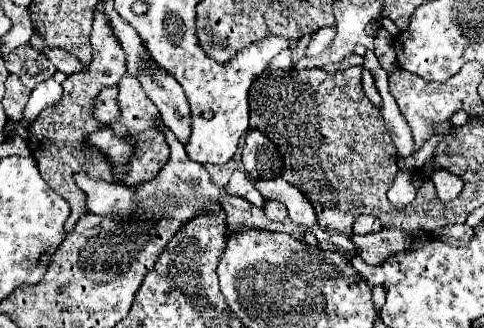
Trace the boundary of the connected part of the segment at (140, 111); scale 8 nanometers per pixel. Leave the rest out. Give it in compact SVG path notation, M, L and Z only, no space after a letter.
M124 75L118 83L118 107L120 107L120 121L112 123L112 131L116 135L138 133L152 127L154 117L160 117L156 105L148 99L136 77Z

